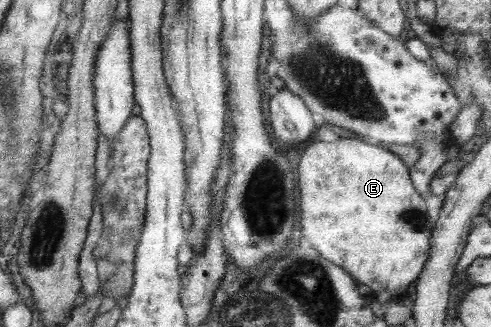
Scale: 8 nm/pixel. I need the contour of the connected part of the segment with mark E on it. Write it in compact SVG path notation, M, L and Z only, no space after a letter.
M339 138L331 143L315 141L299 158L297 174L299 190L303 190L299 201L302 240L307 240L329 262L339 262L343 270L351 270L355 282L365 284L370 295L381 290L400 293L417 280L430 254L430 233L434 223L427 216L425 200L414 189L409 168L401 159L361 138Z

